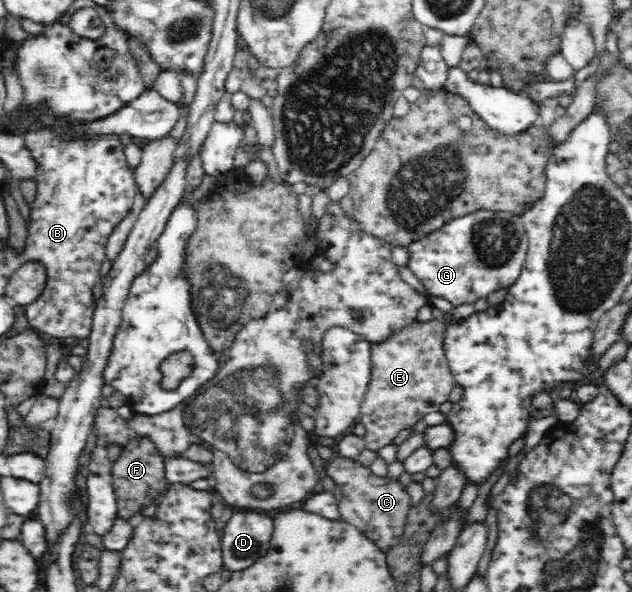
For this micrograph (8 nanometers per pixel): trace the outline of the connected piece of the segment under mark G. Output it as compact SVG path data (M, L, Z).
M477 211L453 219L437 233L407 247L407 267L433 297L443 297L454 307L486 299L497 289L508 289L522 270L528 253L528 237L518 214Z

